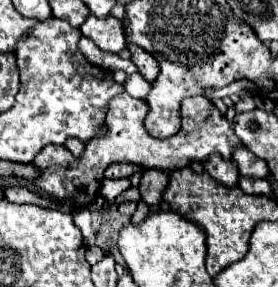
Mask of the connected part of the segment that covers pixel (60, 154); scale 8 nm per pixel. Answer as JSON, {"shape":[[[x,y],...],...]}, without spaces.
{"shape":[[[126,92],[114,96],[110,100],[106,114],[106,126],[110,126],[110,134],[106,134],[106,138],[94,138],[94,142],[88,142],[80,158],[74,158],[64,146],[46,146],[46,150],[42,150],[34,160],[34,164],[42,170],[42,176],[32,184],[58,202],[70,198],[74,200],[76,208],[86,208],[96,198],[98,186],[104,178],[104,170],[112,162],[142,164],[142,168],[146,170],[148,168],[174,170],[190,164],[190,160],[202,162],[210,152],[220,152],[224,158],[230,158],[234,148],[242,146],[242,142],[238,142],[238,136],[232,130],[232,124],[224,116],[220,116],[218,108],[212,106],[210,100],[204,96],[186,98],[182,102],[182,128],[176,136],[164,140],[146,134],[146,128],[142,126],[146,110],[148,106],[144,100],[134,100]]]}

